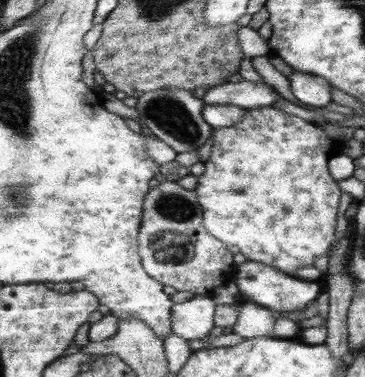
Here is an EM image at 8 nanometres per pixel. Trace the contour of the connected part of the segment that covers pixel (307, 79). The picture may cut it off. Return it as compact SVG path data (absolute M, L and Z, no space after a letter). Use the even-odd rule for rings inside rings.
M295 70L290 75L290 81L292 81L292 89L294 94L303 102L306 108L321 109L324 106L328 106L334 98L332 90L332 82L316 76L316 74L306 74L302 70Z

